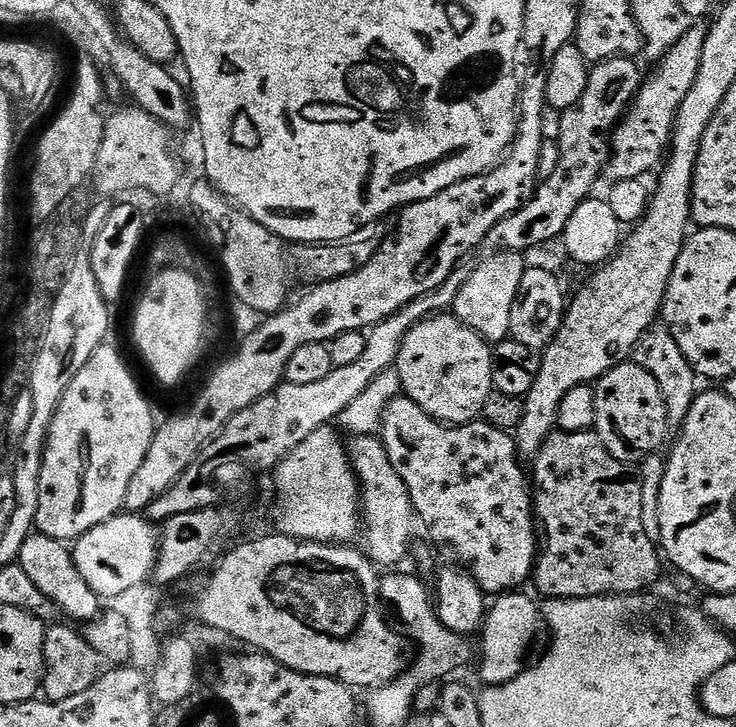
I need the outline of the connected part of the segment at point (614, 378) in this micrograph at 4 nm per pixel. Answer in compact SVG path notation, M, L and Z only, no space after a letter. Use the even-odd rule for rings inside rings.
M625 362L595 381L594 429L600 441L624 464L639 465L647 456L661 451L664 439L670 435L666 418L666 402L654 377L646 374L642 366Z

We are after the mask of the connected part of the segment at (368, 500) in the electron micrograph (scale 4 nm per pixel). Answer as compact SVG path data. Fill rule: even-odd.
M353 435L346 447L348 459L352 461L352 469L356 471L356 478L360 482L363 551L373 564L384 570L391 569L391 564L400 564L404 555L409 555L410 545L414 540L414 513L406 482L402 482L402 478L398 478L398 470L390 466L390 454L386 454L386 446L379 435Z

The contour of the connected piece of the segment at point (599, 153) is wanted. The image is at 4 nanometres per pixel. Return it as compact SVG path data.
M615 56L612 60L603 60L589 71L588 85L582 98L578 98L576 105L559 117L558 170L554 170L550 178L540 180L532 197L517 212L502 218L502 222L490 230L482 245L485 253L503 249L505 252L528 254L531 248L540 248L563 237L570 214L574 214L580 203L593 195L592 187L599 182L600 176L602 180L605 175L610 155L609 136L615 132L625 112L632 107L632 99L640 92L642 75L636 63L635 59L627 56Z

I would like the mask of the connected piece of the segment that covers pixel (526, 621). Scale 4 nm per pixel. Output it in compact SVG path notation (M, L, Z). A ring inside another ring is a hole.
M517 590L497 595L496 604L494 600L484 618L484 649L480 652L480 676L485 680L485 685L514 682L514 678L521 676L533 659L532 647L540 636L540 628L542 632L542 608L530 597L523 596L524 594Z

